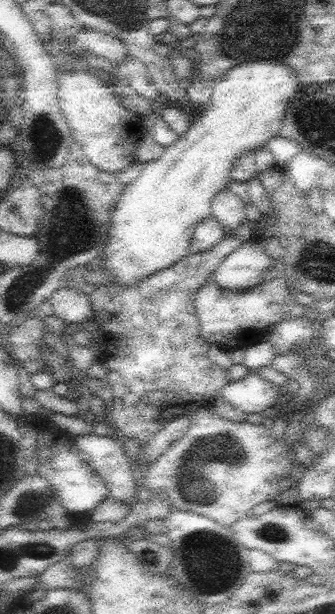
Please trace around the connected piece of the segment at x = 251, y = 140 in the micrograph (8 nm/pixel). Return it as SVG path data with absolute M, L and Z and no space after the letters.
M276 60L244 62L240 66L234 66L230 72L226 72L224 80L214 86L208 106L196 112L190 128L182 136L178 136L170 146L166 146L158 160L150 160L140 166L142 170L138 178L122 190L116 202L116 208L110 218L112 226L108 244L102 252L102 256L106 258L102 266L110 270L120 284L126 284L126 288L130 288L136 282L150 278L156 272L162 272L164 268L170 268L172 264L178 264L178 260L190 256L188 250L194 230L202 220L212 216L214 198L220 192L228 190L236 160L264 148L274 136L280 134L282 116L288 100L298 92L296 86L296 74Z

